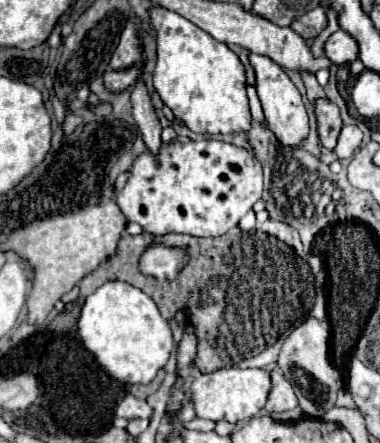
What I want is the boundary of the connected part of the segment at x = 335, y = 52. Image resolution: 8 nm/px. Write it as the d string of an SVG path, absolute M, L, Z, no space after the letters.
M336 30L326 42L324 42L324 54L334 64L354 62L358 56L358 44L350 34L344 30Z

